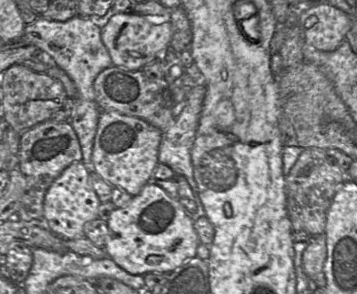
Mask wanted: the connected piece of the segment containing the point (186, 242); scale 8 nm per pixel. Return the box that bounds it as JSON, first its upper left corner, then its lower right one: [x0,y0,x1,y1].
[103,183,200,274]

